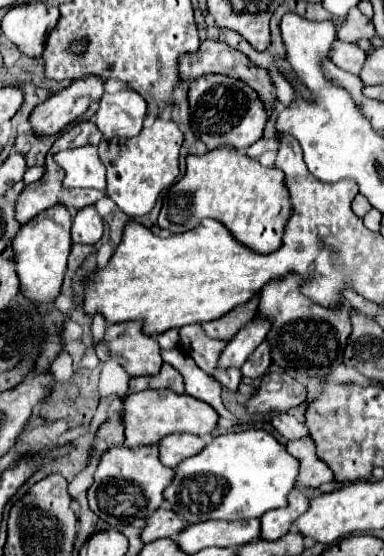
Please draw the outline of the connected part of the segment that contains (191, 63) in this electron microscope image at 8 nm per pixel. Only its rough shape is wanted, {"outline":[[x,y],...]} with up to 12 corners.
{"outline":[[223,41],[179,59],[181,79],[207,73],[241,79],[267,111],[277,109],[269,69]]}

